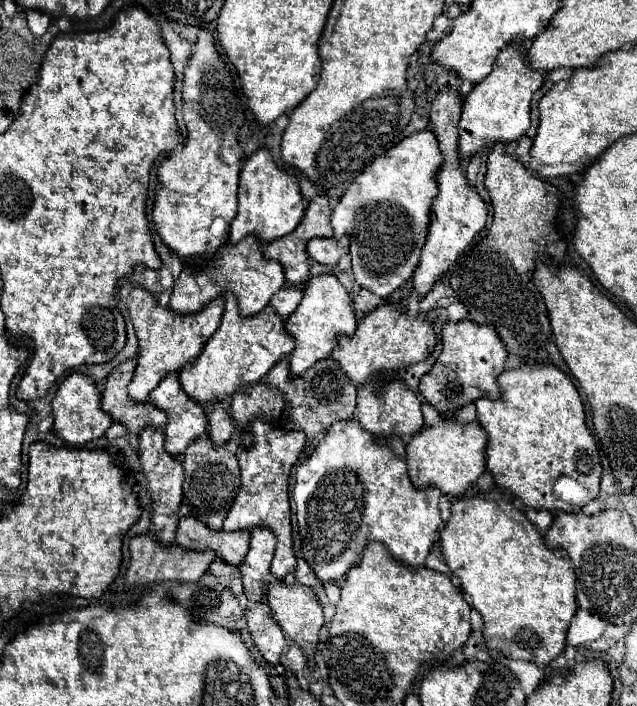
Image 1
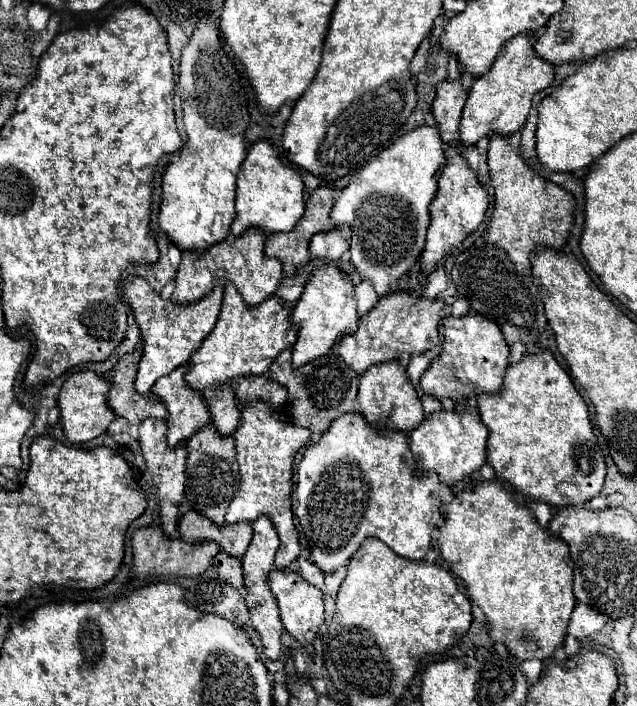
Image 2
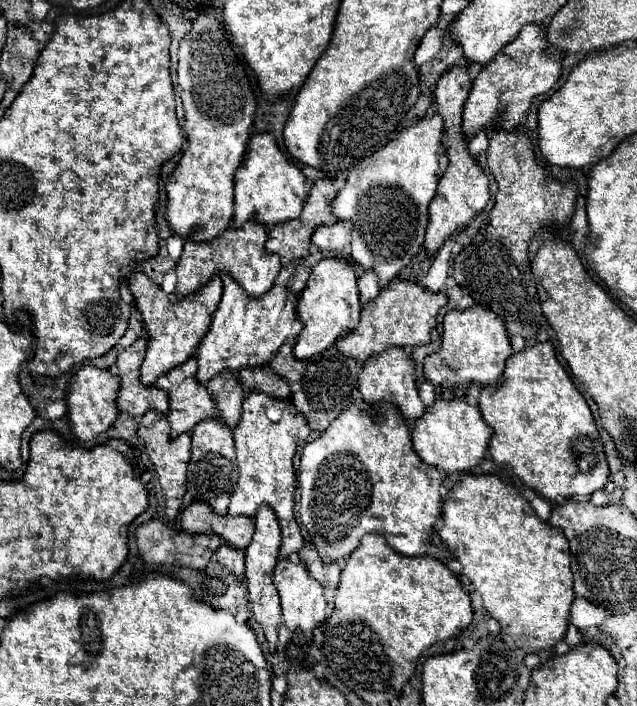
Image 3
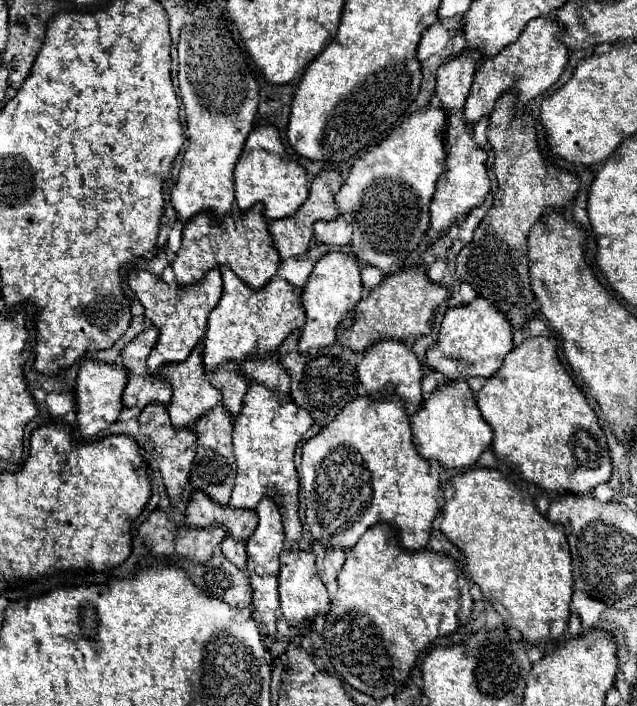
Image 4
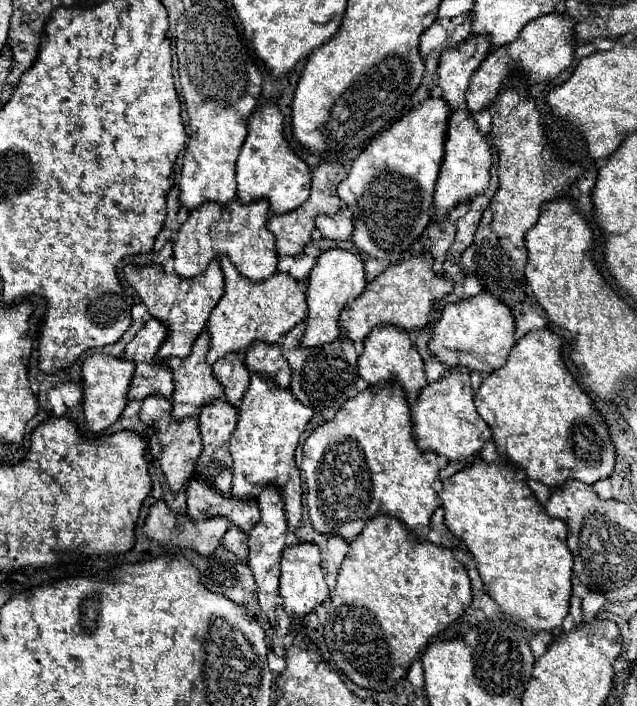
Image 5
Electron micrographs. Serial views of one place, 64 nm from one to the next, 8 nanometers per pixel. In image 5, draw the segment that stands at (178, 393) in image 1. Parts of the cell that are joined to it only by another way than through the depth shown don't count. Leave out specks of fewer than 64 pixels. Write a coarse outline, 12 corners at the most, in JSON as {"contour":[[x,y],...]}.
{"contour":[[204,330],[186,358],[168,358],[172,416],[186,418],[220,396]]}

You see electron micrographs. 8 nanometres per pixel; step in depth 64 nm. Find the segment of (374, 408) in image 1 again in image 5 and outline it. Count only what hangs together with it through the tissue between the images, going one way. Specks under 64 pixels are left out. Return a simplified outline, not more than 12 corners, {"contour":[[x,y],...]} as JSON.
{"contour":[[392,324],[372,328],[358,374],[370,386],[428,384],[414,342]]}

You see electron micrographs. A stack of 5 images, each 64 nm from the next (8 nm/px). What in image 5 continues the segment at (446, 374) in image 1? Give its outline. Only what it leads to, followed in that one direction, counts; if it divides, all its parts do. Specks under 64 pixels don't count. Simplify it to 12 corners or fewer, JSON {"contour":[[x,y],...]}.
{"contour":[[488,292],[446,304],[430,352],[488,374],[516,344]]}

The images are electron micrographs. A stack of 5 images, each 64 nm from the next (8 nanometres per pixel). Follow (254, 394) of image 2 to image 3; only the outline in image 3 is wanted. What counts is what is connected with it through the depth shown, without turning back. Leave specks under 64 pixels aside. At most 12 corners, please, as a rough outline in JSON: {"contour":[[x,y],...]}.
{"contour":[[268,364],[240,368],[244,390],[288,398],[288,382]]}

